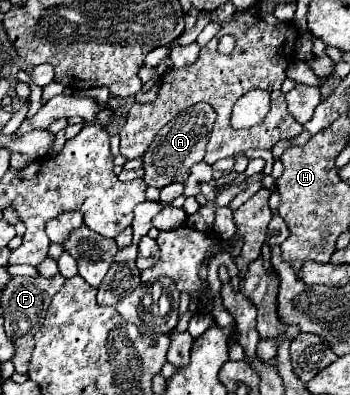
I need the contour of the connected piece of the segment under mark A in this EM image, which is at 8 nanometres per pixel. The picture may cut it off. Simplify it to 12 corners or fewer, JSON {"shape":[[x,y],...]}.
{"shape":[[198,103],[166,123],[144,155],[150,187],[186,183],[216,113]]}

